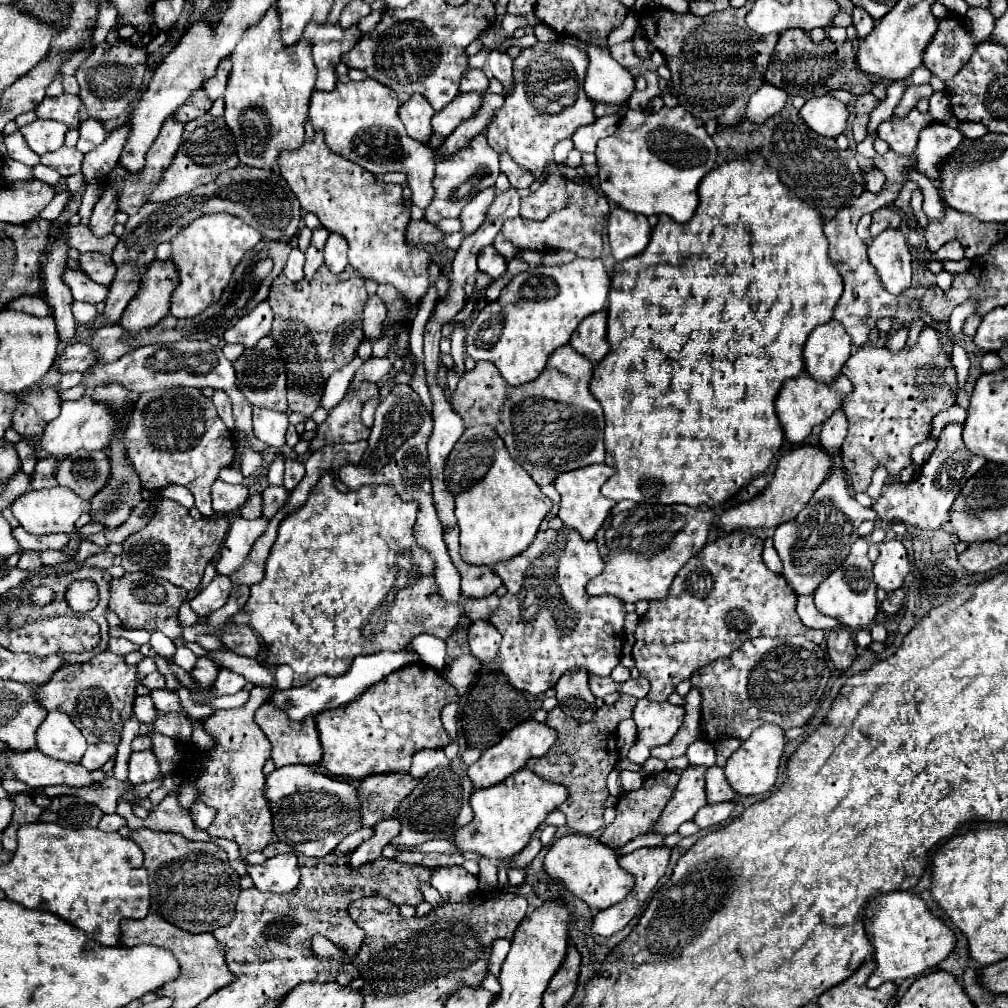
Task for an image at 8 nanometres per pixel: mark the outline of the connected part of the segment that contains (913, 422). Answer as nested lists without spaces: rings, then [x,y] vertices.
[[[927,325],[915,343],[915,347],[903,347],[899,353],[891,353],[885,345],[863,345],[857,349],[849,361],[843,365],[841,371],[845,377],[851,379],[853,383],[853,393],[847,395],[843,401],[843,411],[849,421],[849,433],[845,437],[841,447],[841,459],[843,469],[847,473],[847,479],[855,491],[867,491],[871,483],[871,475],[875,467],[883,465],[889,471],[891,479],[897,479],[901,469],[911,465],[911,449],[917,443],[923,443],[929,433],[931,433],[931,421],[937,413],[949,409],[951,405],[957,403],[959,395],[959,385],[957,385],[957,373],[951,363],[949,353],[943,349],[937,331]]]

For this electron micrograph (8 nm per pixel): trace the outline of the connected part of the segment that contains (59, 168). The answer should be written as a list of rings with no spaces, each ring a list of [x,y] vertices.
[[[59,147],[59,151],[47,153],[41,157],[41,163],[55,169],[61,177],[69,177],[77,171],[81,171],[81,163],[83,163],[83,153],[77,151],[75,147]]]

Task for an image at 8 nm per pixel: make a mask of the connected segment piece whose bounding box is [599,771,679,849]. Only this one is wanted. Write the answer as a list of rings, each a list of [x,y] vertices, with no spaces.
[[[673,771],[651,773],[651,775],[647,775],[645,781],[643,781],[643,799],[631,799],[627,793],[621,795],[621,797],[619,797],[619,803],[617,803],[617,807],[615,807],[617,817],[615,817],[615,821],[613,821],[611,825],[607,825],[607,827],[603,829],[603,833],[601,833],[601,837],[599,837],[601,843],[607,845],[607,847],[611,847],[611,849],[619,849],[619,847],[623,847],[625,843],[629,843],[631,839],[635,839],[637,835],[647,833],[649,827],[657,821],[657,817],[659,817],[661,811],[665,809],[665,805],[667,805],[667,801],[671,799],[673,789],[677,787],[677,783],[679,783],[679,775],[673,773]]]

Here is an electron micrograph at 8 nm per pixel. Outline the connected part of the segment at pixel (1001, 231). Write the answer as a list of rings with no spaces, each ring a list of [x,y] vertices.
[[[947,207],[947,215],[941,221],[929,221],[925,239],[931,251],[939,249],[947,241],[959,241],[965,249],[965,257],[973,261],[985,255],[997,241],[1005,237],[1005,225],[981,223],[971,215],[963,215]]]

